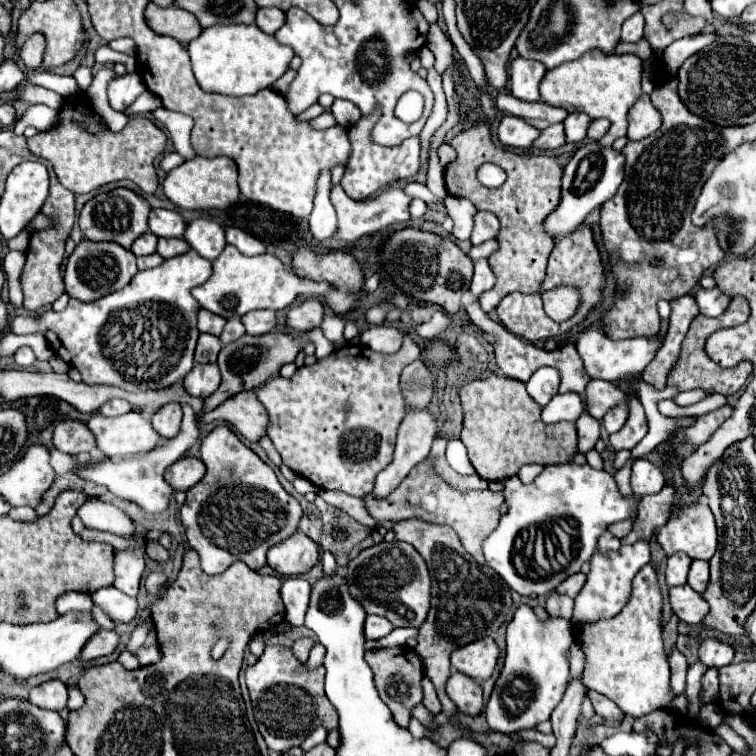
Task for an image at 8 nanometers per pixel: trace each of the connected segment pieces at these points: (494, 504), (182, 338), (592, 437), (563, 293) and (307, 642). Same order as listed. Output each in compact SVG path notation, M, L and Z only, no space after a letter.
M426 457L422 463L416 465L416 469L412 469L408 473L408 477L400 483L400 487L396 487L396 491L392 491L388 497L378 499L372 493L364 497L364 505L366 511L378 519L378 521L404 521L404 519L412 519L412 517L420 517L428 523L446 523L450 525L464 549L470 555L482 555L482 541L498 527L498 519L500 519L500 503L504 501L502 491L494 493L490 489L486 491L458 491L454 487L448 487L448 483L436 475L434 471L434 463L430 457Z
M190 249L154 269L138 271L122 291L94 303L70 299L68 307L60 313L50 309L40 317L14 315L8 329L16 335L42 331L54 353L76 367L88 385L116 385L126 391L134 387L164 389L184 379L194 367L194 347L200 335L196 315L200 305L192 297L190 287L204 283L210 275L212 263Z
M586 409L575 425L578 436L578 451L588 453L588 449L594 449L594 443L600 437L600 421L594 419Z
M562 285L556 289L541 292L541 298L546 315L556 323L570 319L582 303L580 291L570 285Z
M308 637L298 639L298 641L292 645L292 653L296 655L296 659L300 659L302 663L306 663L306 661L308 661L308 653L310 653L310 649L312 649L312 645L314 645L314 641L312 641L312 639L308 639Z

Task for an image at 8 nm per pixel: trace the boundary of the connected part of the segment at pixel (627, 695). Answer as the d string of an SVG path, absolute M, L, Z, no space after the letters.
M644 565L640 573L634 577L632 583L632 599L624 611L608 621L596 621L596 623L578 623L576 629L576 643L582 647L586 655L586 667L584 667L584 685L590 689L600 691L608 699L612 699L626 715L642 717L650 711L664 709L670 705L670 665L668 655L664 651L662 643L662 595L658 587L658 577L652 565Z

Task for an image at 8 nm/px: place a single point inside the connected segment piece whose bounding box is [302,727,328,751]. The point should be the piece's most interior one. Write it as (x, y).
(318, 735)

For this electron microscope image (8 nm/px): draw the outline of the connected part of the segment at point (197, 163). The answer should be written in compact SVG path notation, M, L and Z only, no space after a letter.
M194 157L184 161L180 167L172 169L162 189L166 197L182 209L228 209L238 203L240 191L238 187L238 167L228 157Z

